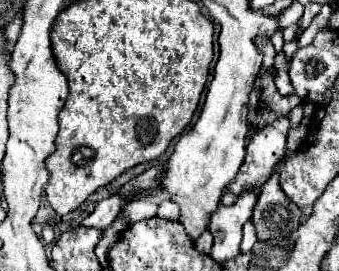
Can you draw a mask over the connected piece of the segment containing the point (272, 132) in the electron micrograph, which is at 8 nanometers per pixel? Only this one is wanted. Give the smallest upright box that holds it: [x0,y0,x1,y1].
[227,118,289,196]

